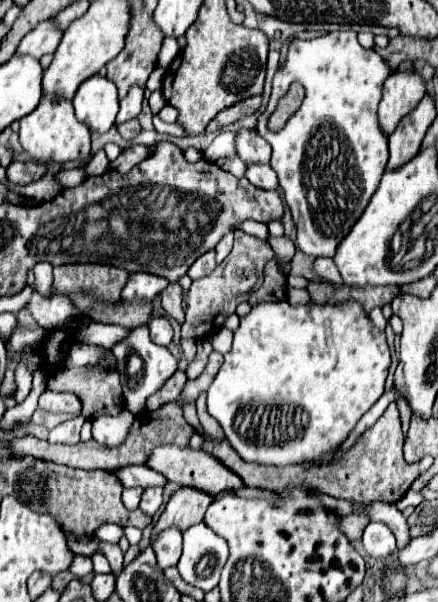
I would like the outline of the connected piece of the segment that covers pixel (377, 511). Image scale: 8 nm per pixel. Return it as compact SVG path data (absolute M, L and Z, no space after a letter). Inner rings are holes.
M353 501L353 513L365 513L371 521L381 521L385 523L393 535L397 537L397 547L401 549L405 543L409 543L409 527L407 519L403 513L393 505L393 503L383 503L383 501L371 501L371 503L357 503Z

